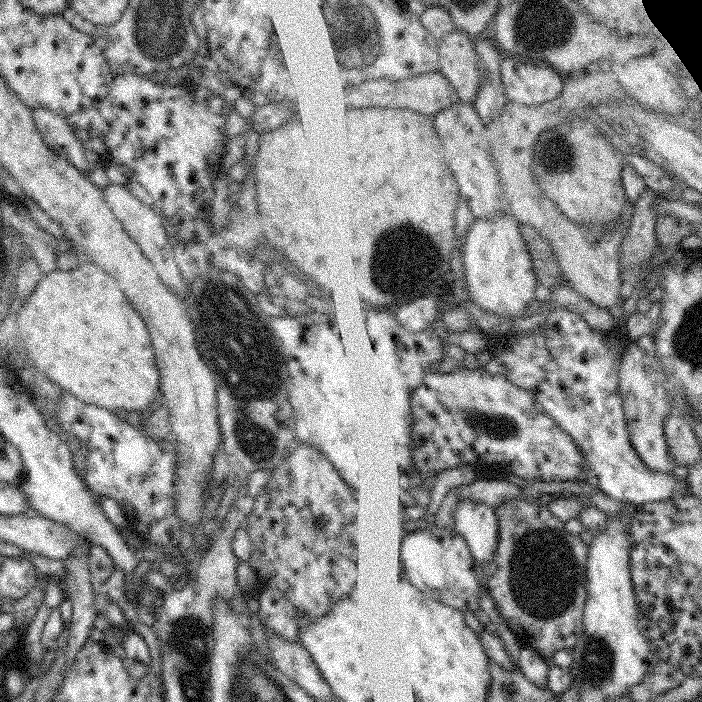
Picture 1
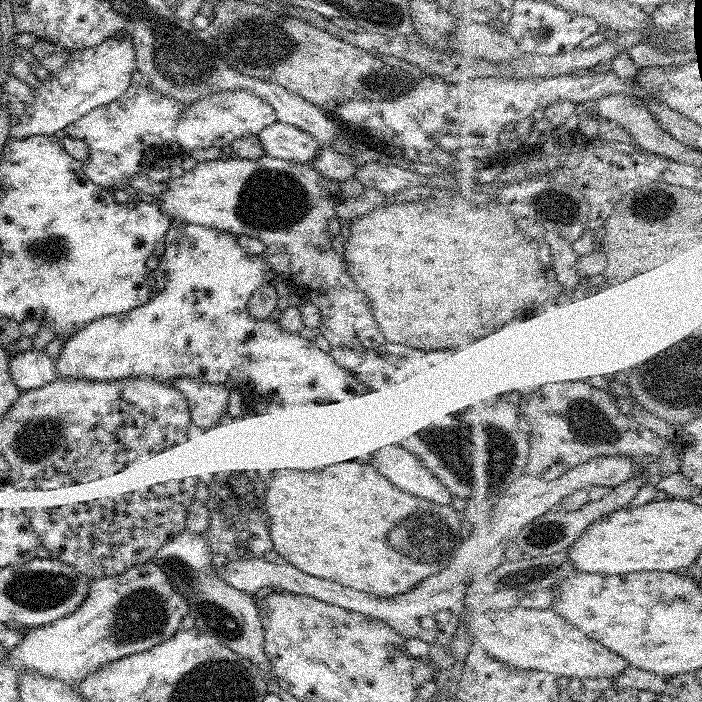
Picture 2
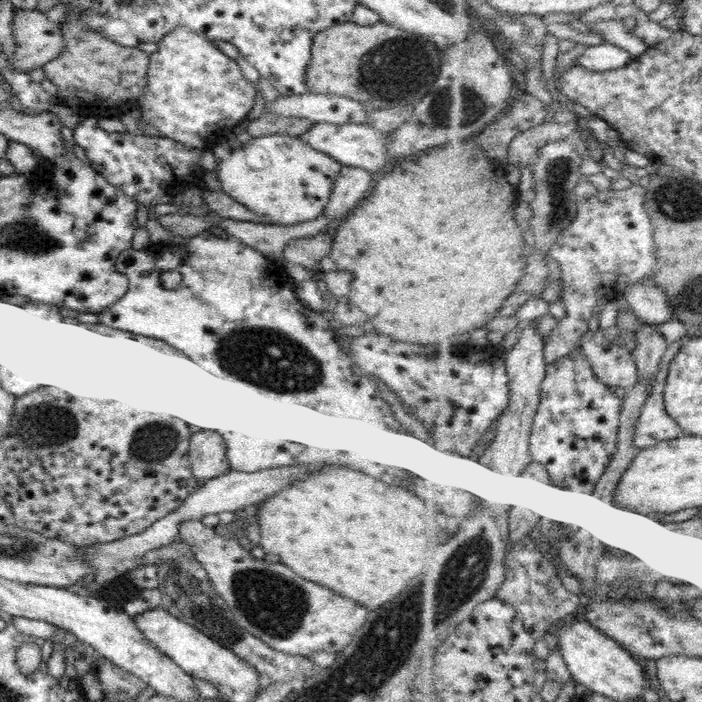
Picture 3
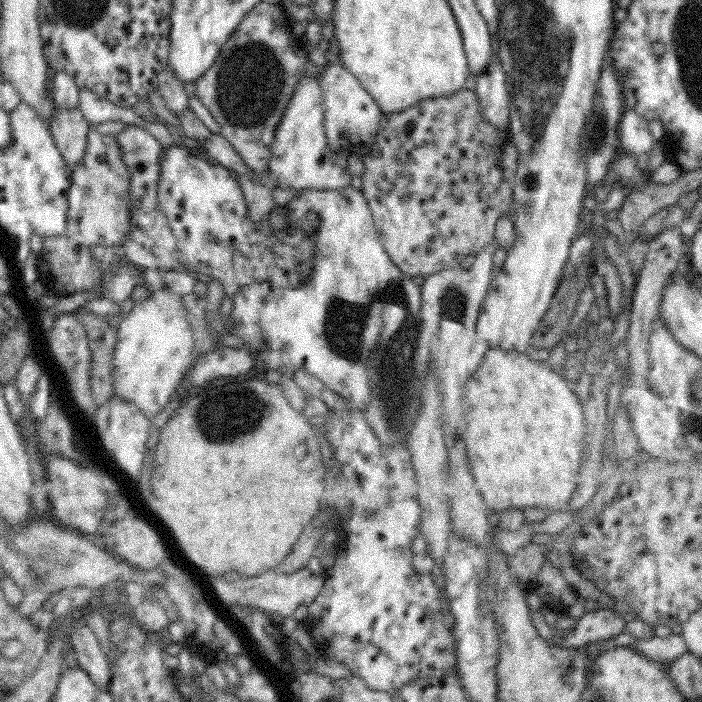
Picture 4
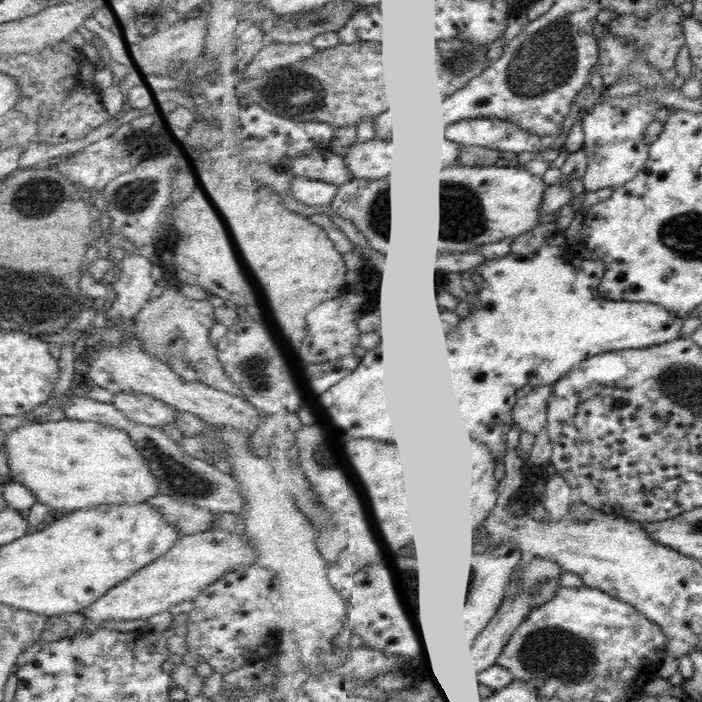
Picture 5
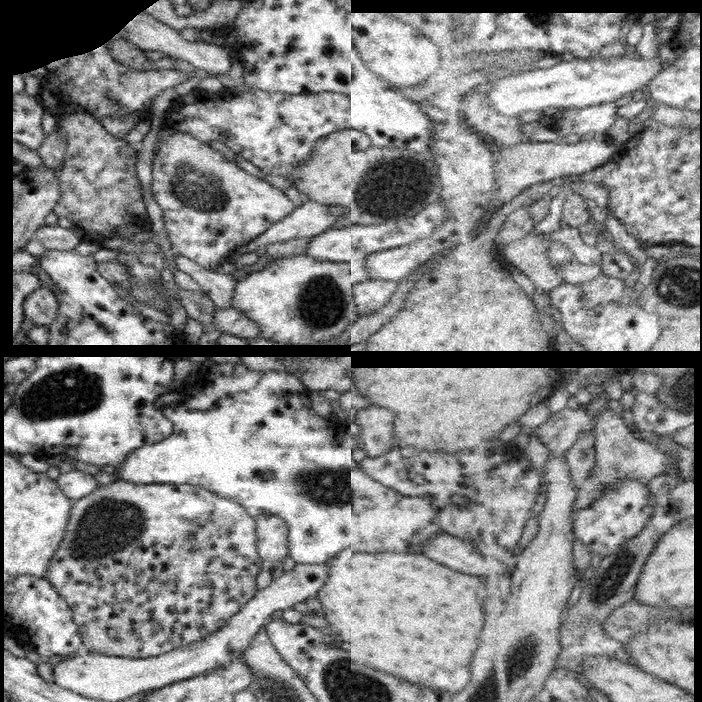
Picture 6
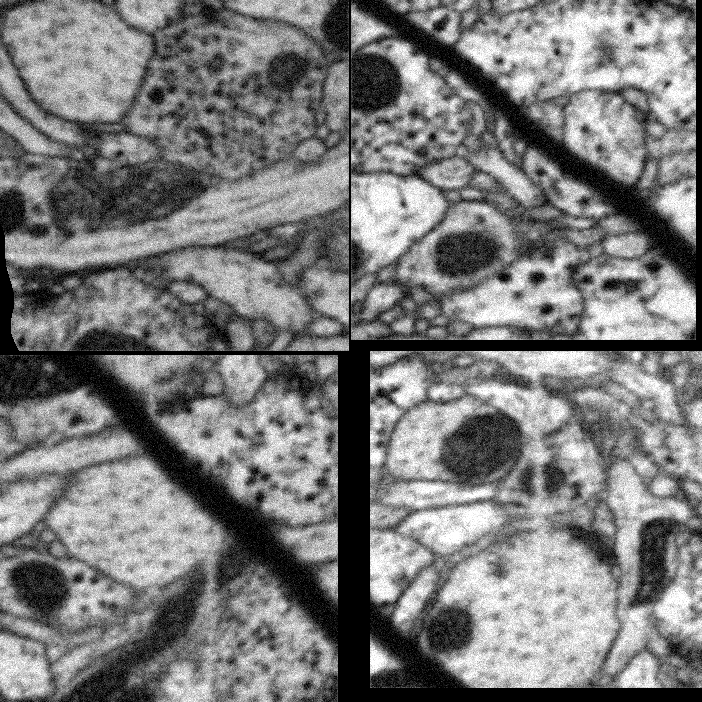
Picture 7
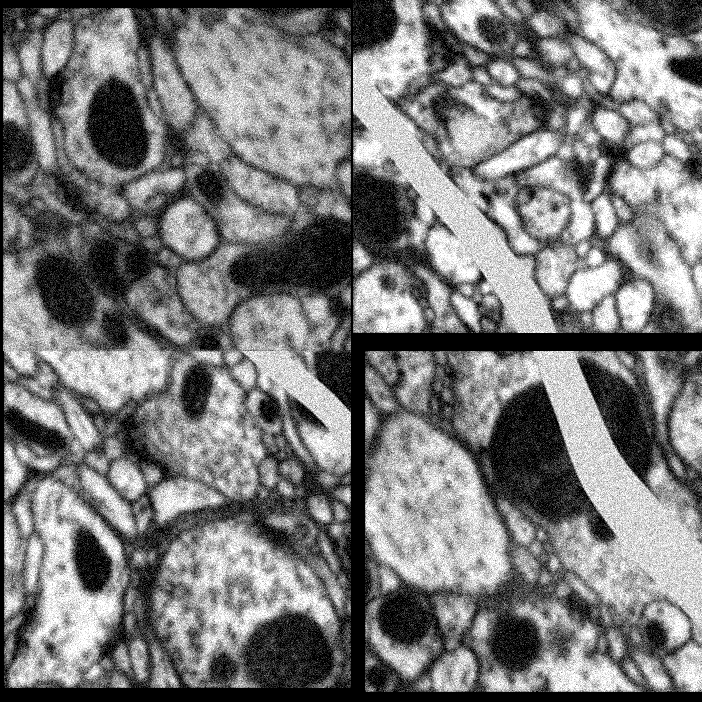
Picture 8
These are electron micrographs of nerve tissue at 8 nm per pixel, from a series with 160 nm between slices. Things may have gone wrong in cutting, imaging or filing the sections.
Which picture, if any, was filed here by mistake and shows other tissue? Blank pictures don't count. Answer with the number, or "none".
8

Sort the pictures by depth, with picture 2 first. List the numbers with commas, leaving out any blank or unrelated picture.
2, 5, 6, 3, 7, 4, 1

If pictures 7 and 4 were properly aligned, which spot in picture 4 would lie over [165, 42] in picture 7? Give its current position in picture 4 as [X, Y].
[386, 113]

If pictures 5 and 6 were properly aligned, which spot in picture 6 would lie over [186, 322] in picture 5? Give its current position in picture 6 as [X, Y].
[554, 442]

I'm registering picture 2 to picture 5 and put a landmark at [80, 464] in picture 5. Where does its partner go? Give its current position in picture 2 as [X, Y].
[670, 538]

